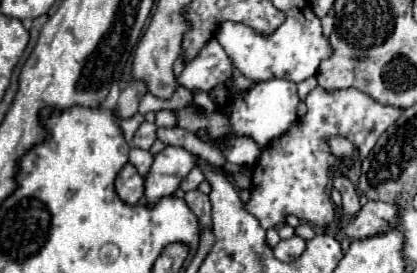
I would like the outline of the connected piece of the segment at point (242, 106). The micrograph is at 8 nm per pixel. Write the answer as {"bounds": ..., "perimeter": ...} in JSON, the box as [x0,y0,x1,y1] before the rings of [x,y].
{"bounds":[209,78,299,148],"perimeter":[[[229,78],[227,82],[213,88],[209,92],[209,96],[213,98],[217,110],[229,118],[229,130],[231,132],[221,138],[223,142],[227,138],[233,138],[233,136],[247,136],[259,148],[267,148],[277,136],[285,134],[291,128],[291,124],[297,120],[299,96],[297,96],[297,84],[293,84],[291,80],[273,78],[273,80],[257,82],[249,90],[235,92],[233,90],[233,78]]]}

